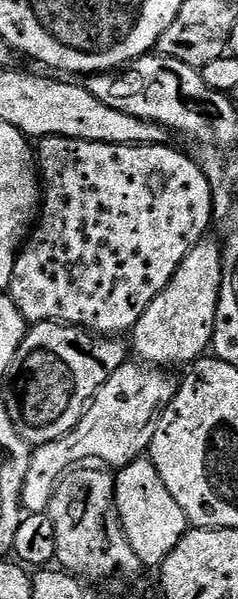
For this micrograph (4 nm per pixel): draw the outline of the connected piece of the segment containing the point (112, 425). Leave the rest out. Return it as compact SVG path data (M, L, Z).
M132 360L120 366L118 372L114 372L114 376L110 376L110 380L106 380L106 384L102 384L102 388L92 397L89 408L82 416L82 420L69 434L54 440L50 444L42 444L33 449L30 472L26 472L26 480L20 493L21 507L28 514L47 514L48 505L61 478L69 470L79 467L89 460L95 460L108 468L119 468L130 464L135 458L147 455L158 425L158 415L172 403L178 389L177 379L172 379L168 373L167 369L153 368L147 364L137 364Z

